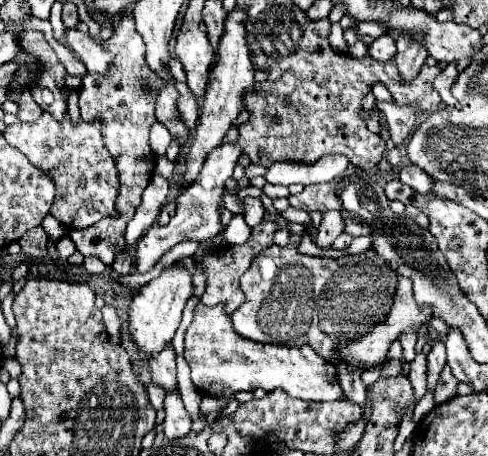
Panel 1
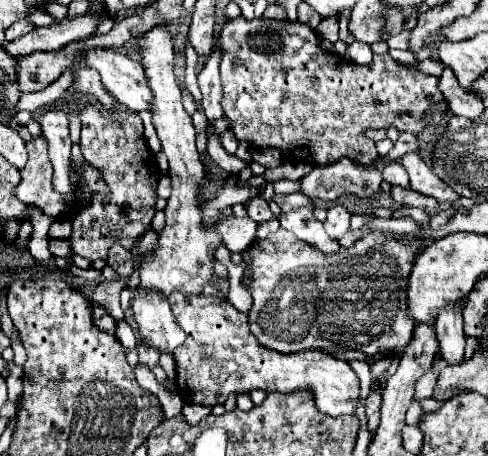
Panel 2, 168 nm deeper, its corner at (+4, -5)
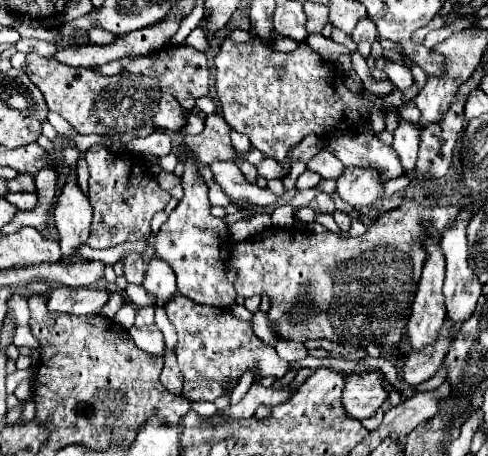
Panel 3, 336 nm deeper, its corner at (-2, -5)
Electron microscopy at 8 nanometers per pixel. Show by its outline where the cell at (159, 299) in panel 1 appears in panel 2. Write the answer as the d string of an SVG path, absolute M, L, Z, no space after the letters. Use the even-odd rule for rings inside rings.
M156 27L138 37L138 53L148 77L148 85L154 93L152 123L162 141L162 153L168 157L172 179L172 195L164 209L166 225L160 233L156 233L160 247L156 247L156 255L148 255L148 259L140 263L140 285L156 287L164 295L170 295L172 291L180 291L184 295L200 295L204 285L214 275L214 251L218 249L222 239L214 223L206 225L206 219L202 215L204 199L200 195L200 187L204 183L204 163L200 161L200 155L196 151L194 123L182 107L182 91L176 85L172 73L174 51L168 27Z

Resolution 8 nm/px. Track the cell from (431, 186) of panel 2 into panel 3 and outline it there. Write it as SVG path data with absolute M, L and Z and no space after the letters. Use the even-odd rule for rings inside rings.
M400 119L398 129L394 131L394 151L398 153L402 165L406 171L414 171L416 167L416 159L418 159L418 135L420 131L416 129L416 125Z

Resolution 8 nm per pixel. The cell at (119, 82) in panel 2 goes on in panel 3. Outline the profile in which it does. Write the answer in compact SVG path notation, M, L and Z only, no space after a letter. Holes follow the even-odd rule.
M162 93L160 101L158 101L154 127L170 131L170 133L176 133L178 127L182 127L182 111L178 111L178 107L180 105L178 105L178 101L174 97L168 97L168 93Z

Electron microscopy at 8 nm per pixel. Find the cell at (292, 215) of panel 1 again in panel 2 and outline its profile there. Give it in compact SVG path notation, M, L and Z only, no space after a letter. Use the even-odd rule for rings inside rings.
M252 197L244 203L244 209L246 209L246 215L250 219L254 219L256 223L262 223L262 221L268 221L272 219L272 211L268 209L268 201L264 201L262 197Z

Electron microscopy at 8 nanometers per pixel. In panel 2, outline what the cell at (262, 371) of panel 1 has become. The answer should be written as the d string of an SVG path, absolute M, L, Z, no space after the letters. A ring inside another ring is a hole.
M174 293L168 297L172 313L176 315L176 321L186 333L186 341L176 349L174 361L176 361L176 389L184 397L186 403L202 403L202 405L218 405L224 403L230 393L244 393L252 389L262 391L280 391L290 393L298 389L312 389L316 407L326 415L354 415L356 405L360 401L360 381L352 367L346 361L340 361L328 353L322 351L300 351L300 353L278 353L268 351L268 347L260 347L256 343L256 337L248 331L248 317L232 307L232 303L222 301L218 297L206 297L206 295L180 295Z

